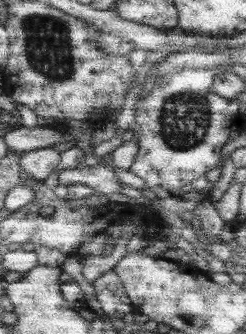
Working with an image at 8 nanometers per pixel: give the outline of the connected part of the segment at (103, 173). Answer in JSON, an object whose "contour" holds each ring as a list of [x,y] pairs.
{"contour":[[[83,162],[74,169],[62,169],[59,175],[59,183],[65,186],[82,183],[92,187],[94,191],[104,193],[106,196],[123,191],[115,169],[100,163],[90,166]]]}

